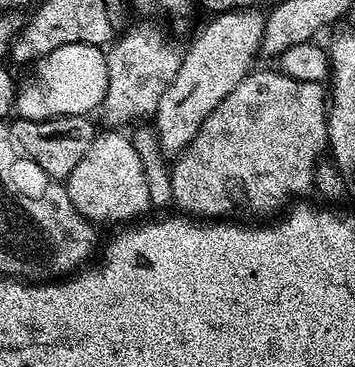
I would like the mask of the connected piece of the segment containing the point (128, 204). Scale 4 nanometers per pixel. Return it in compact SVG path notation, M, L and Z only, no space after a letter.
M116 128L105 131L105 134L104 131L97 133L86 156L82 156L74 172L70 172L66 180L68 195L74 200L74 208L93 224L132 224L143 219L152 206L150 188L146 188L146 172L142 172L142 160L138 160L138 152L134 152L131 137Z

